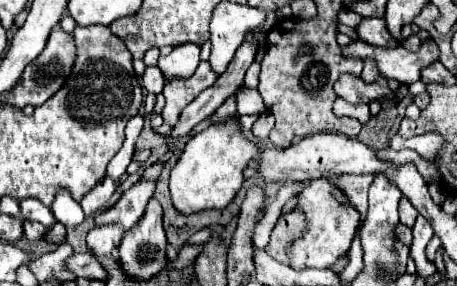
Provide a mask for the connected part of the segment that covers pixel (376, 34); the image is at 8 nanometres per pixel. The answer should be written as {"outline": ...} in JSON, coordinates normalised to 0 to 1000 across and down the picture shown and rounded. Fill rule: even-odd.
{"outline":[[[796,66],[779,108],[788,115],[788,136],[796,136],[810,157],[827,157],[827,164],[871,164],[875,157],[875,143],[849,115],[840,66]]]}

